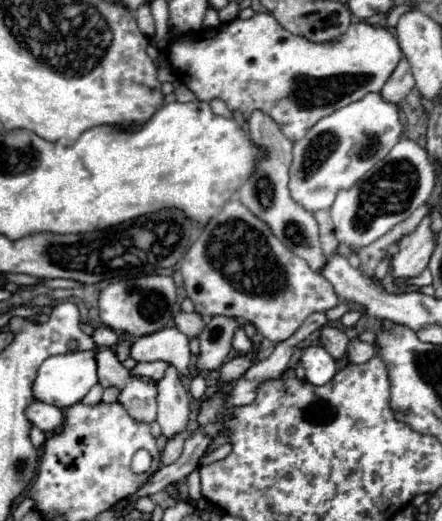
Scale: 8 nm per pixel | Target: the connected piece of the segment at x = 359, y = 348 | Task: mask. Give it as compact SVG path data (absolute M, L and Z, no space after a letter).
M352 338L352 340L350 340L348 360L350 360L352 364L364 364L364 362L372 360L374 356L376 356L376 346L374 346L374 344L360 342L358 338Z

